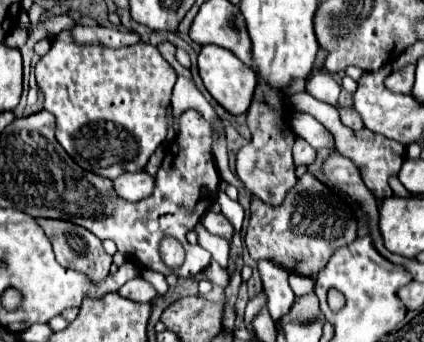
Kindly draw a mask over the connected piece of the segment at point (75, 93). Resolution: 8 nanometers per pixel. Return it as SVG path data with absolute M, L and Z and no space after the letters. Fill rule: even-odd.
M61 30L51 42L51 50L35 66L37 86L45 96L45 110L55 116L57 142L83 168L93 174L115 180L123 172L145 170L149 156L165 140L167 120L165 106L177 80L171 64L161 56L157 46L139 42L125 48L107 48L101 44L77 44L71 30Z

